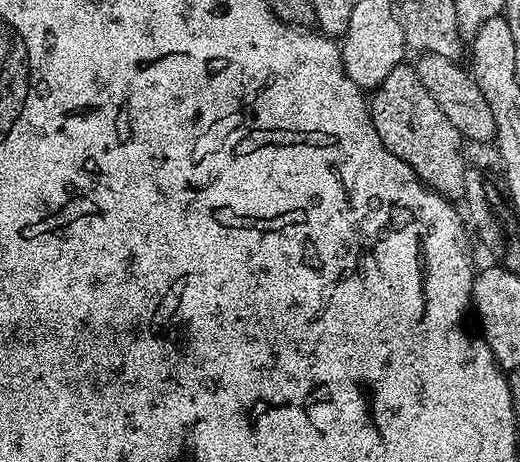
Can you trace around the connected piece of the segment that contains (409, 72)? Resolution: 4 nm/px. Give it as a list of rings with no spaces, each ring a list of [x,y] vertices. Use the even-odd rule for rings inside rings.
[[[403,62],[390,69],[390,77],[371,92],[370,110],[374,129],[378,129],[378,137],[382,137],[382,145],[390,149],[394,157],[406,161],[420,180],[438,194],[463,196],[466,163],[460,146],[465,146],[466,140],[454,125],[450,125],[450,117],[438,109],[438,101],[426,93],[426,85],[422,85],[422,77],[418,77],[415,66]]]

